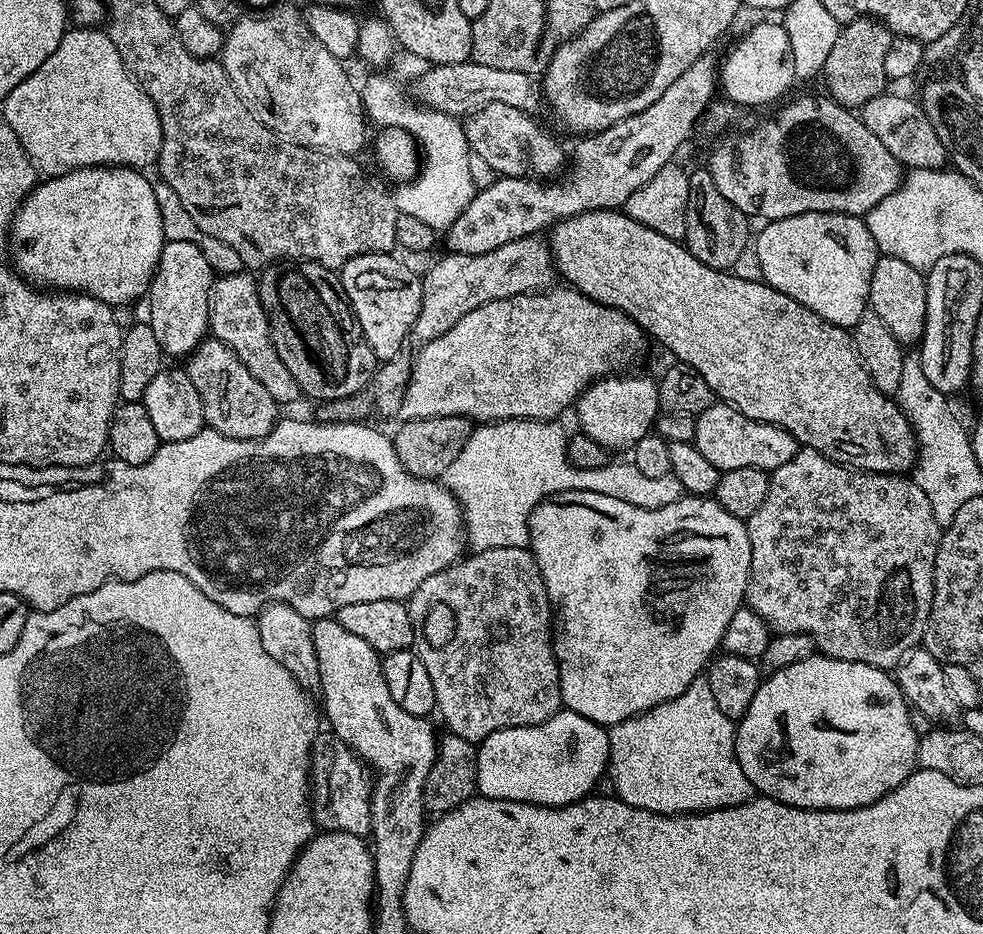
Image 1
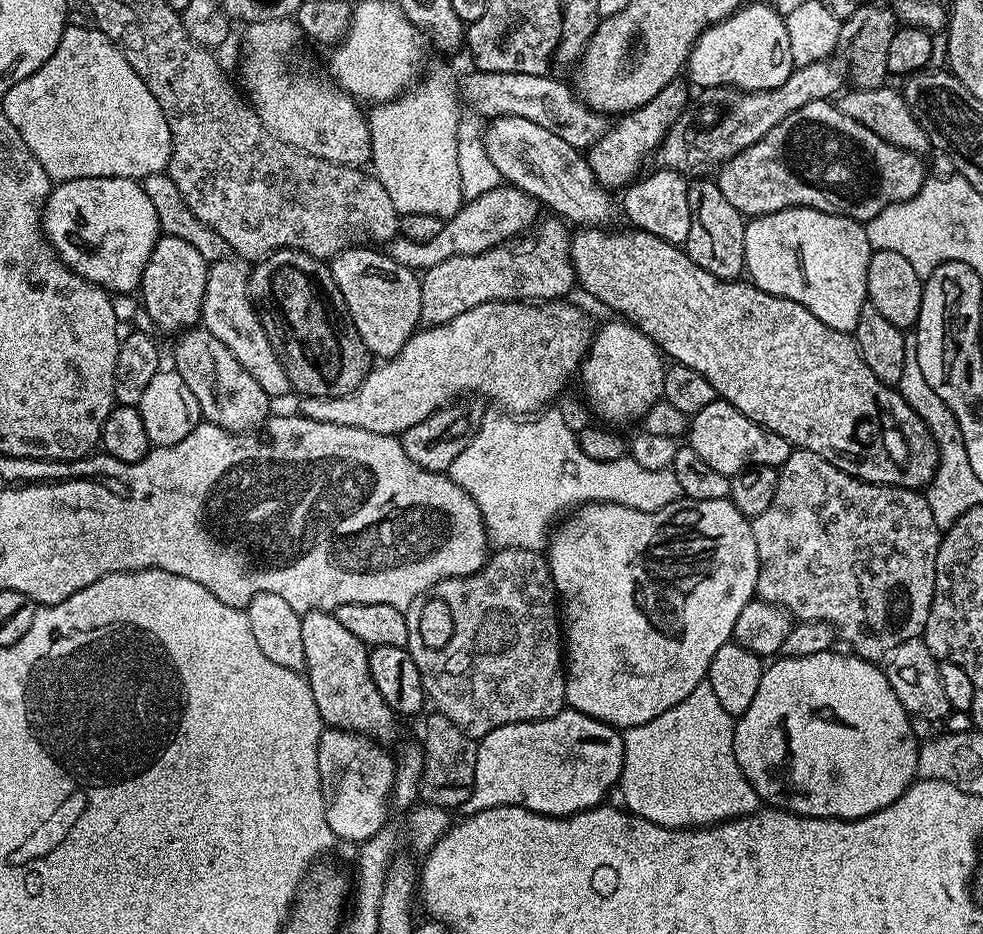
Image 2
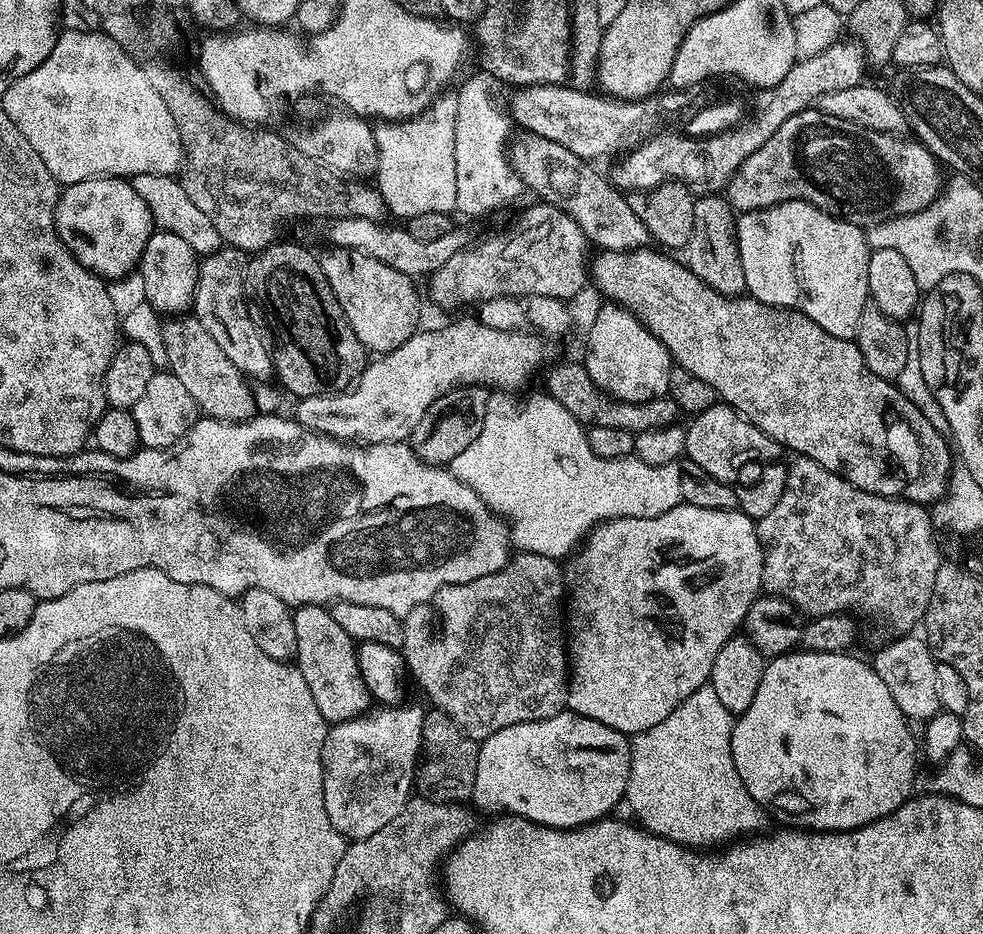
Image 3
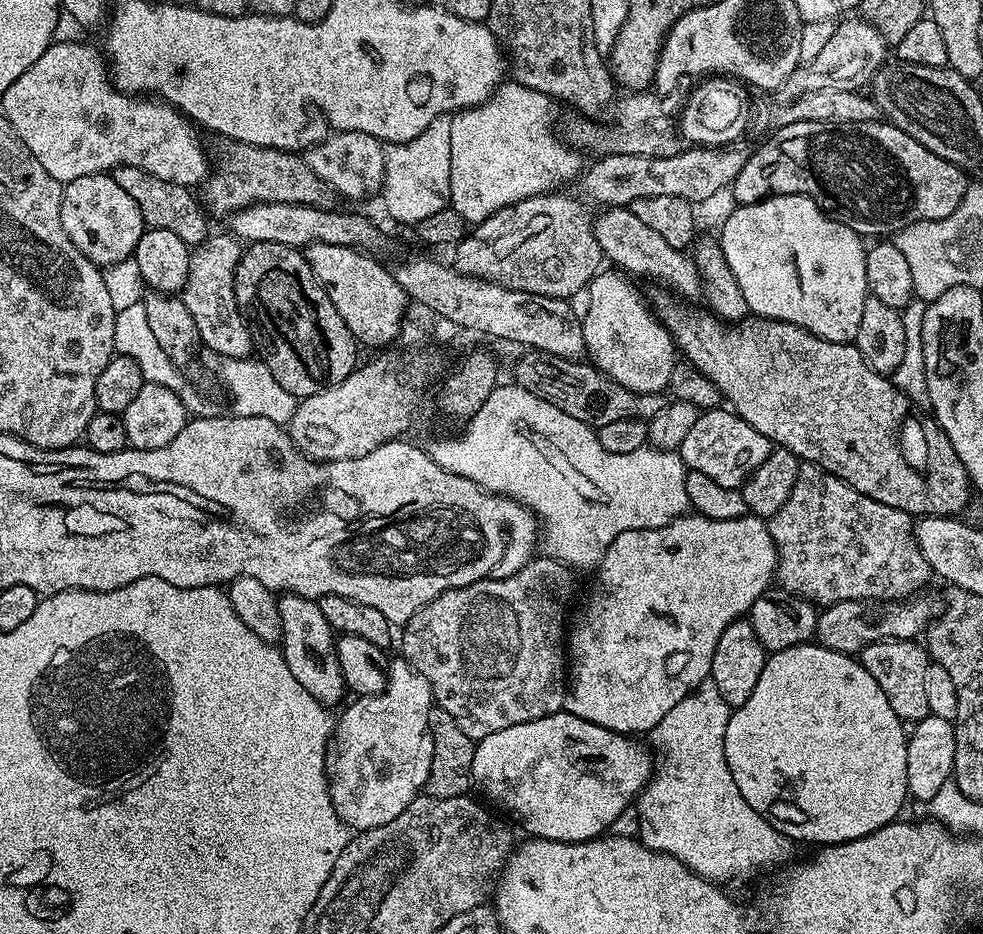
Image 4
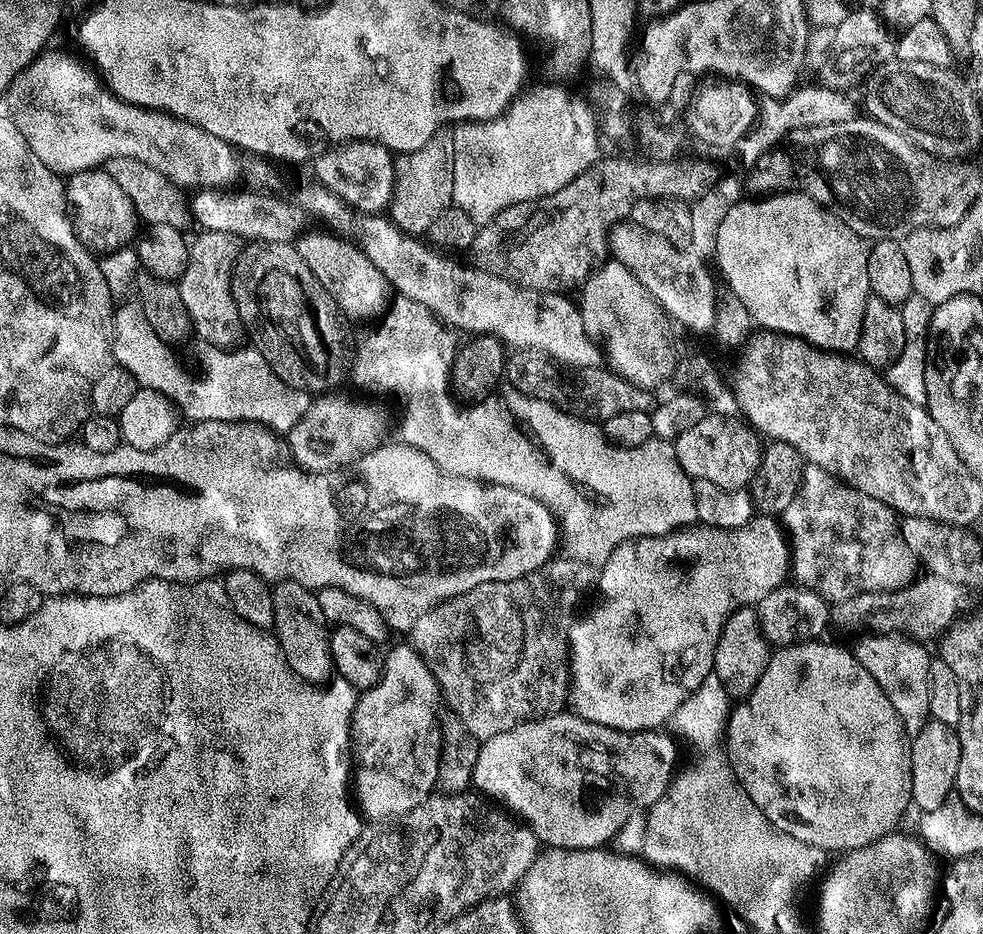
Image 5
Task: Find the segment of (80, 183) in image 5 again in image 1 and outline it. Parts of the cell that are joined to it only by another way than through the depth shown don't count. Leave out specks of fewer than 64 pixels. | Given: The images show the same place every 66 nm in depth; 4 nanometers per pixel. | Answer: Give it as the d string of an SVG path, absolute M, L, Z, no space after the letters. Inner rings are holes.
M101 166L98 168L79 168L70 174L53 176L37 183L31 194L21 202L20 207L16 210L16 215L12 218L10 260L15 271L19 272L21 277L33 286L43 286L48 290L63 290L68 294L93 296L113 306L117 304L135 305L139 296L140 299L147 297L148 287L152 285L152 276L156 273L156 267L160 261L160 252L166 241L162 230L162 214L158 214L158 198L154 198L153 181L148 181L144 176L147 175L143 171L134 168Z

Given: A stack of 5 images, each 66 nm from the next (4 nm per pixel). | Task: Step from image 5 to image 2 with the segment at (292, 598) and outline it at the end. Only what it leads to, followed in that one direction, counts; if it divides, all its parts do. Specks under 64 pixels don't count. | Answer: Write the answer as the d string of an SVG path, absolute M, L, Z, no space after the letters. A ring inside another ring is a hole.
M305 612L300 617L302 622L302 646L306 649L306 662L303 671L310 690L312 703L318 706L321 721L329 728L341 728L343 732L359 732L377 741L387 741L387 736L396 728L397 713L378 694L378 686L374 686L374 678L370 678L370 662L368 661L369 647L362 643L342 622L338 622L335 614L330 612Z

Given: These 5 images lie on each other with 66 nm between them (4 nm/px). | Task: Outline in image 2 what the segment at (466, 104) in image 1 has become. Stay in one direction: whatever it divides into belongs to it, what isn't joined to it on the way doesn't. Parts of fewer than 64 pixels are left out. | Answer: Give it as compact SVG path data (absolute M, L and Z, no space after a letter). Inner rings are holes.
M472 70L460 86L461 99L476 112L493 120L497 116L526 118L535 125L558 134L570 146L581 150L591 148L607 131L608 121L603 113L595 112L583 104L575 91L554 76L532 74L506 74L505 72L482 72Z

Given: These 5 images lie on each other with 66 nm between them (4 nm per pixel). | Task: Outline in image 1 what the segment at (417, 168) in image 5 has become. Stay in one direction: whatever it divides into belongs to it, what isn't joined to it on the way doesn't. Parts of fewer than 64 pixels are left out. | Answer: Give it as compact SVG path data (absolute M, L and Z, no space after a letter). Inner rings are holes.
M372 76L362 84L364 110L377 129L405 128L422 149L422 167L415 178L401 183L395 189L396 209L400 214L411 214L426 222L426 226L447 230L466 210L478 189L471 178L471 160L468 139L463 123L455 115L438 109L403 104L400 101L400 84L388 76Z

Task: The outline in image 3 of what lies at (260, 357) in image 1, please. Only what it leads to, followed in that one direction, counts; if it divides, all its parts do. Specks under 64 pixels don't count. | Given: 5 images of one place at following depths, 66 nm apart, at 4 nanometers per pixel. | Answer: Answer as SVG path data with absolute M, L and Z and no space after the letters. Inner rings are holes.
M222 246L200 260L198 286L192 299L192 308L198 322L206 326L206 330L214 337L214 342L218 342L218 346L225 352L226 358L230 358L230 362L234 362L234 366L238 366L245 377L264 382L274 372L272 353L265 333L256 329L256 324L248 313L250 304L244 295L245 265L242 260L240 264L240 259L240 249Z

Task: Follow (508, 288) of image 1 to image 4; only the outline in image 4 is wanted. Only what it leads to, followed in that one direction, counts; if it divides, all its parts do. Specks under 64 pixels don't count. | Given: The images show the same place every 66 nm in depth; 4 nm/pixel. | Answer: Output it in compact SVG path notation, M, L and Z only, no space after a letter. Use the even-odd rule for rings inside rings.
M556 195L528 197L475 225L470 234L455 245L456 271L510 290L559 300L568 300L579 292L581 295L601 271L602 253L587 210L568 196Z

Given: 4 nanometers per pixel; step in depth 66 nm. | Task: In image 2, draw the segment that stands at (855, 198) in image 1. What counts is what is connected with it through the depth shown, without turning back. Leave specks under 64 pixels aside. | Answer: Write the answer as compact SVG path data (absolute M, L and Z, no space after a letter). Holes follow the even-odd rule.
M819 100L802 106L802 110L794 110L794 114L782 118L766 138L727 160L715 181L726 202L746 218L774 214L787 208L813 208L867 222L882 214L888 206L901 204L918 194L926 179L920 160L923 159L917 153L902 150L878 138L874 130L866 130L866 126L854 122L854 118L846 118L832 100Z

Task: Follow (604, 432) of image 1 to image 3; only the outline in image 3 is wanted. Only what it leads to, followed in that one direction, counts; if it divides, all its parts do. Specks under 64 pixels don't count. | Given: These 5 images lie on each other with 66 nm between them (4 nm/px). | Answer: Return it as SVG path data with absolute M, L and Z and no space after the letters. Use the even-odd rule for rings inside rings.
M611 302L592 320L588 328L588 349L582 363L590 378L613 400L646 402L668 395L670 374L674 367L672 355L642 326L642 322L627 308Z

